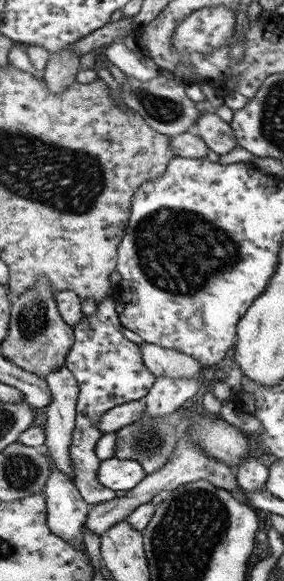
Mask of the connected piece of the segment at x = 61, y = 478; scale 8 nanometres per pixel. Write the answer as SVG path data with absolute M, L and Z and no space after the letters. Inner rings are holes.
M45 445L37 449L50 462L50 477L42 491L48 502L49 525L54 534L65 538L70 545L84 551L84 535L82 526L85 525L90 506L68 475L64 475L52 461Z

